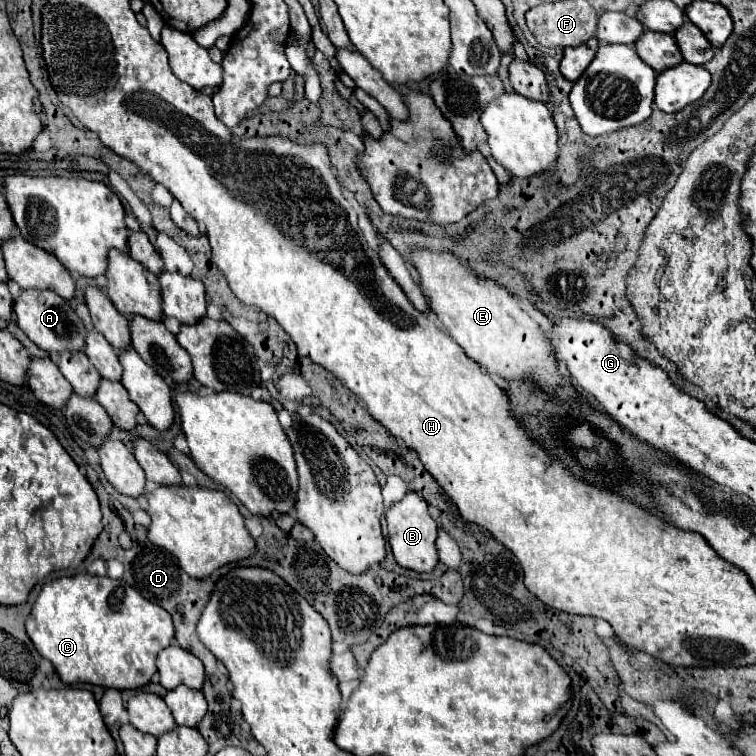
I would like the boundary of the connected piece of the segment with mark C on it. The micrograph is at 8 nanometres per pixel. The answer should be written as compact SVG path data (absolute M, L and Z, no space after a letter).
M79 573L73 577L59 577L45 583L25 621L25 629L37 651L53 663L63 683L67 685L91 683L115 689L137 689L147 685L151 675L157 671L155 669L157 653L171 643L175 633L171 615L157 603L141 597L141 593L125 585L125 581L87 573Z

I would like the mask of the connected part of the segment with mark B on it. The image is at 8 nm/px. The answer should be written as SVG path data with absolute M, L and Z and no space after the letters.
M407 491L405 497L397 503L393 503L387 513L387 531L389 531L389 543L393 549L393 555L397 563L405 569L413 569L417 573L429 573L437 565L437 551L435 551L435 539L437 539L437 523L431 519L427 511L425 499L421 499L415 491Z

